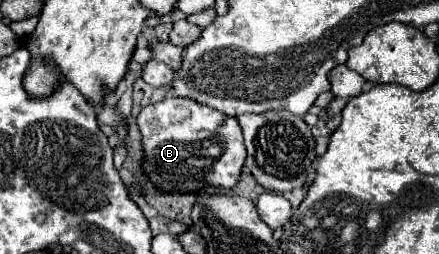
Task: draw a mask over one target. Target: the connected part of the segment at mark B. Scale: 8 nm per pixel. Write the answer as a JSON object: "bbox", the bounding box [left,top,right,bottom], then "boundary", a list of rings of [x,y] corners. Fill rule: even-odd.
{"bbox":[138,97,246,195],"boundary":[[[166,97],[140,111],[138,129],[144,153],[142,171],[158,191],[198,195],[208,189],[220,189],[220,193],[232,193],[238,185],[246,163],[246,147],[234,117],[220,115],[216,109],[192,99]]]}

